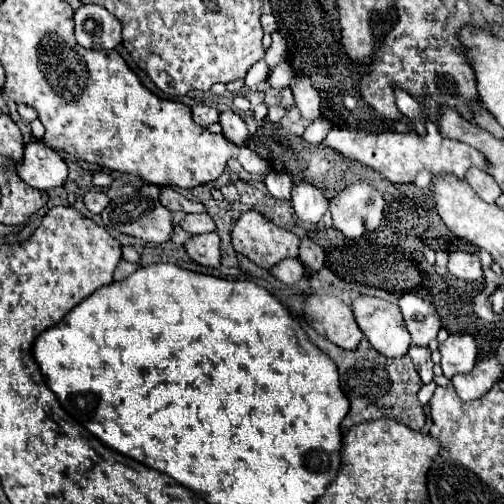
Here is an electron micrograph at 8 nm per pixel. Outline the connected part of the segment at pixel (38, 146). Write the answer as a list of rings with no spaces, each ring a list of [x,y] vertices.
[[[39,140],[25,144],[23,158],[15,164],[15,170],[25,184],[37,190],[63,186],[67,178],[67,164],[63,158]]]

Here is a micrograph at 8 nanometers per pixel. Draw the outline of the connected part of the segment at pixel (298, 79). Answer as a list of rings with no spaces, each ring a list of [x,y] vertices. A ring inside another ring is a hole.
[[[295,76],[291,82],[293,96],[295,96],[295,106],[301,110],[303,118],[315,120],[321,116],[321,96],[319,90],[309,82],[307,76]]]

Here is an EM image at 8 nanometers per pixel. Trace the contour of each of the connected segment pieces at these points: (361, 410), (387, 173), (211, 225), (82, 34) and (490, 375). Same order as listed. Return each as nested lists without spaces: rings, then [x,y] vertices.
[[[300,321],[301,326],[306,331],[307,335],[323,352],[327,352],[331,356],[331,360],[337,364],[339,374],[341,374],[341,388],[345,392],[345,396],[351,402],[351,410],[347,414],[347,418],[341,424],[341,430],[347,432],[349,428],[363,424],[367,420],[377,420],[377,418],[393,418],[399,420],[403,424],[407,424],[413,430],[421,430],[427,416],[423,412],[423,406],[417,400],[417,392],[423,386],[413,362],[409,356],[403,358],[391,358],[387,360],[385,356],[381,356],[371,344],[369,340],[361,340],[359,348],[349,352],[343,348],[337,348],[335,344],[331,344],[329,340],[325,340],[321,334],[317,334],[315,330],[305,323]]]
[[[427,120],[425,122],[425,134],[417,132],[361,132],[361,130],[331,130],[325,138],[325,142],[341,152],[345,158],[353,158],[365,166],[371,166],[373,170],[381,172],[389,182],[393,184],[405,184],[413,182],[419,170],[431,170],[431,172],[449,172],[455,176],[465,176],[469,168],[487,168],[487,162],[483,160],[481,152],[475,150],[469,144],[463,144],[459,140],[443,138],[439,128]]]
[[[201,212],[201,214],[187,214],[179,226],[189,232],[189,234],[205,234],[205,232],[215,232],[215,222],[211,220],[209,214]]]
[[[97,4],[81,6],[75,10],[75,38],[83,48],[113,50],[121,44],[121,22]]]
[[[483,358],[475,364],[475,368],[469,374],[457,374],[457,376],[453,376],[451,382],[453,382],[459,398],[463,402],[469,402],[469,400],[481,398],[501,378],[503,378],[503,370],[501,370],[499,362],[493,358]]]

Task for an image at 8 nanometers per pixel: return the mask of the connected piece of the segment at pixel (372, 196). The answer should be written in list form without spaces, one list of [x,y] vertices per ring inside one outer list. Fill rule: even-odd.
[[[353,182],[329,202],[335,222],[347,238],[361,238],[373,232],[385,214],[385,200],[367,182]]]

